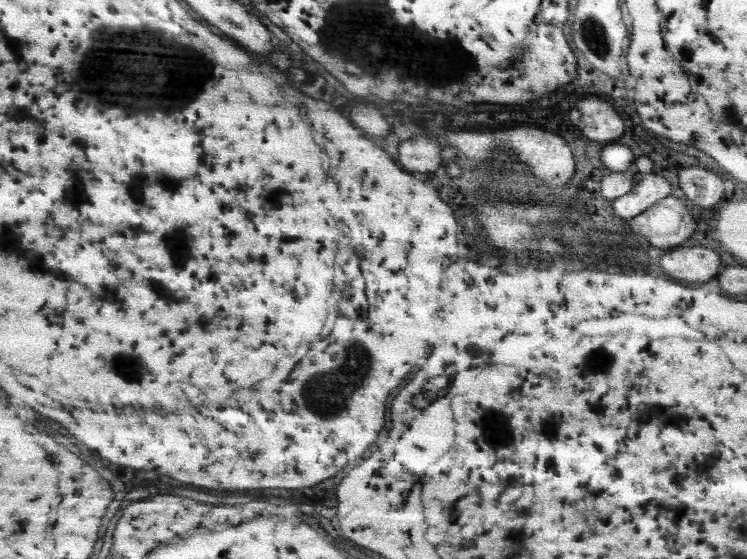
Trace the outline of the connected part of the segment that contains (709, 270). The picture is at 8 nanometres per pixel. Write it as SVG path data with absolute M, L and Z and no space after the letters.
M703 246L679 248L663 256L661 266L667 274L689 282L707 282L720 274L717 254Z

